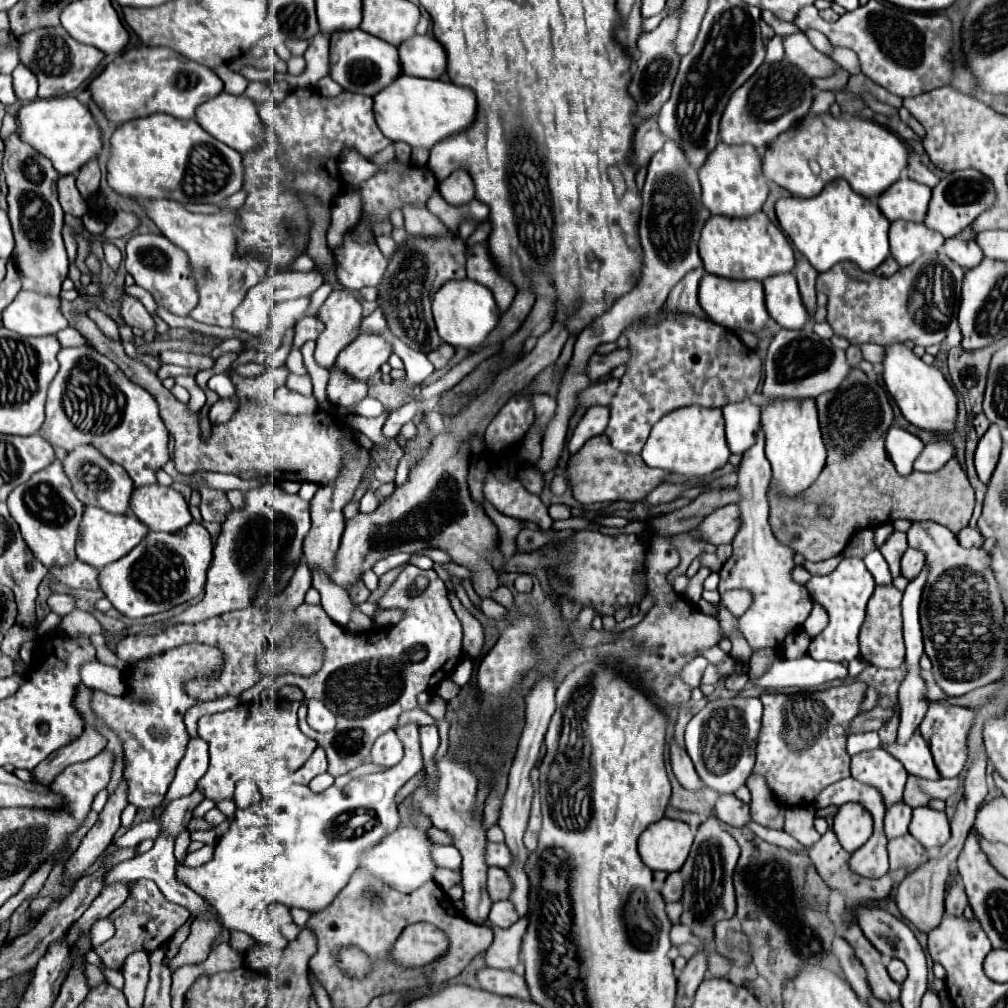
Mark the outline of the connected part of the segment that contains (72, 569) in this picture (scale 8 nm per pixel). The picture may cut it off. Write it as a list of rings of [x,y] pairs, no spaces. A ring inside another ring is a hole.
[[[74,561],[68,567],[52,567],[50,575],[54,579],[58,579],[62,585],[78,589],[98,589],[98,569],[82,563],[82,561]]]

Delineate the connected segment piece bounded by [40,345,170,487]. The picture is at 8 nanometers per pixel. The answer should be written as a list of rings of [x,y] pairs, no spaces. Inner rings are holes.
[[[68,347],[58,353],[60,371],[48,389],[46,401],[46,421],[40,429],[40,435],[66,451],[72,451],[76,445],[92,445],[110,461],[122,465],[126,473],[132,477],[136,487],[156,483],[156,471],[162,469],[170,461],[168,453],[168,431],[158,415],[158,405],[154,397],[132,383],[108,357],[100,355],[94,347]]]

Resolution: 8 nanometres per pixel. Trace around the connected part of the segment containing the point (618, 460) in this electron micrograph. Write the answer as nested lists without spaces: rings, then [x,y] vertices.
[[[606,435],[592,437],[584,447],[570,457],[568,479],[578,503],[598,503],[598,501],[644,501],[648,491],[656,489],[668,471],[648,467],[640,455],[628,455],[616,451]]]

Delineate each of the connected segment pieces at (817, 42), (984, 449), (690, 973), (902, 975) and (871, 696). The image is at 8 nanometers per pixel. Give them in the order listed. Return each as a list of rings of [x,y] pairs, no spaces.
[[[806,31],[806,35],[808,35],[810,43],[812,43],[820,53],[824,53],[824,55],[830,55],[830,53],[832,53],[832,45],[828,43],[826,35],[822,35],[820,31]]]
[[[990,425],[988,431],[984,433],[984,437],[978,441],[978,449],[976,449],[976,471],[982,483],[988,483],[992,477],[992,471],[996,469],[998,463],[998,455],[1000,455],[1000,447],[1002,447],[1002,439],[1000,439],[1000,427]]]
[[[696,955],[694,959],[690,959],[690,963],[684,967],[684,971],[678,977],[678,987],[686,997],[694,997],[698,985],[702,983],[706,973],[706,957],[704,955]]]
[[[892,959],[888,963],[888,973],[890,973],[890,977],[896,983],[904,983],[904,979],[906,979],[906,965],[900,959]]]
[[[868,687],[859,713],[867,712],[877,706],[878,695],[874,688]]]

